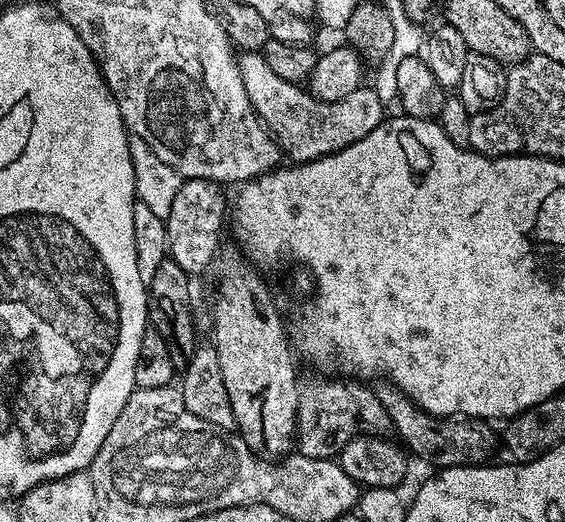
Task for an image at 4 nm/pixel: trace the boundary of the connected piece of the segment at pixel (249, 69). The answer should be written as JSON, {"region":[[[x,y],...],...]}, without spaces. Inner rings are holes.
{"region":[[[240,52],[238,63],[242,86],[246,86],[246,94],[254,110],[280,147],[281,153],[287,159],[289,156],[289,161],[303,162],[329,156],[332,152],[366,138],[370,130],[374,130],[386,119],[379,94],[369,86],[354,90],[354,94],[346,98],[338,98],[338,102],[322,102],[314,98],[307,87],[286,82],[286,78],[278,78],[278,74],[266,66],[260,52]]]}

